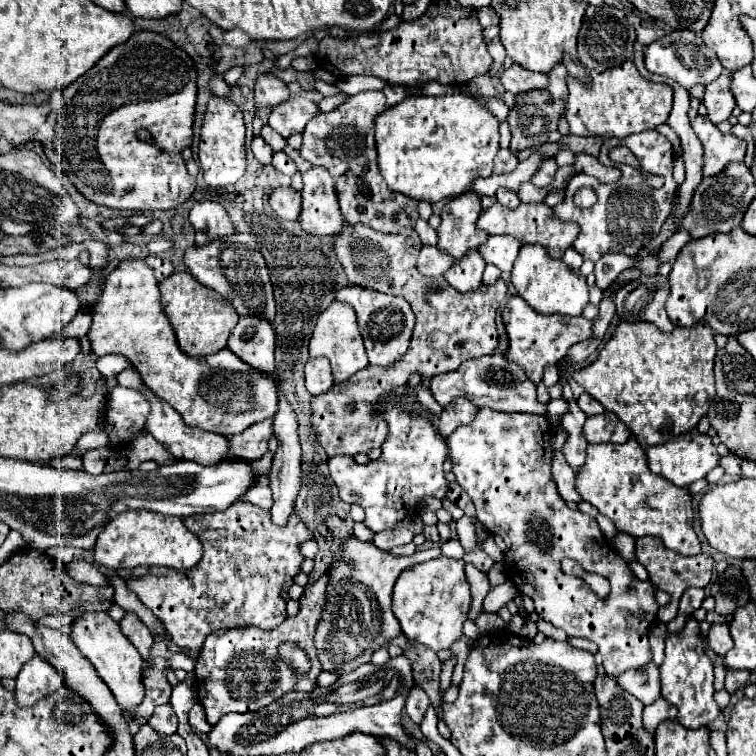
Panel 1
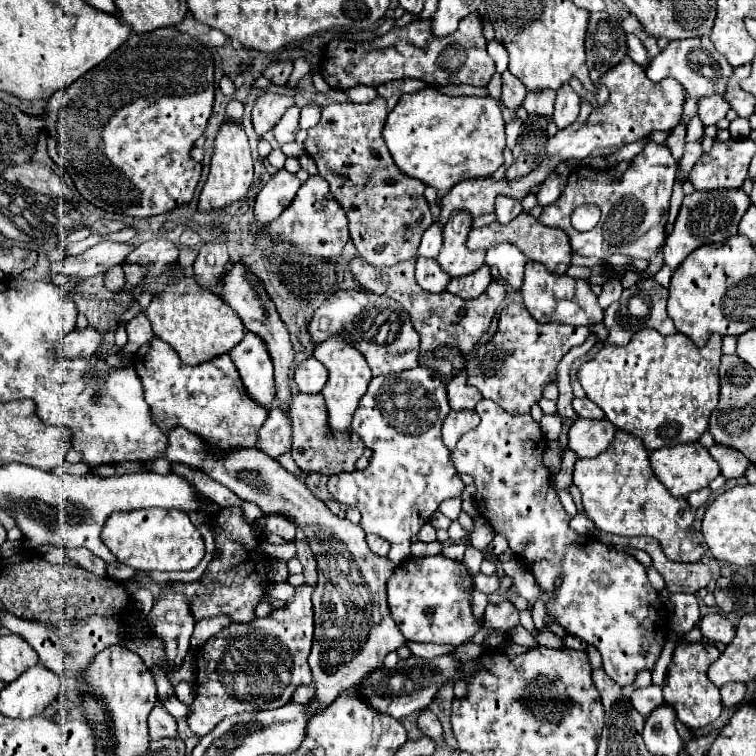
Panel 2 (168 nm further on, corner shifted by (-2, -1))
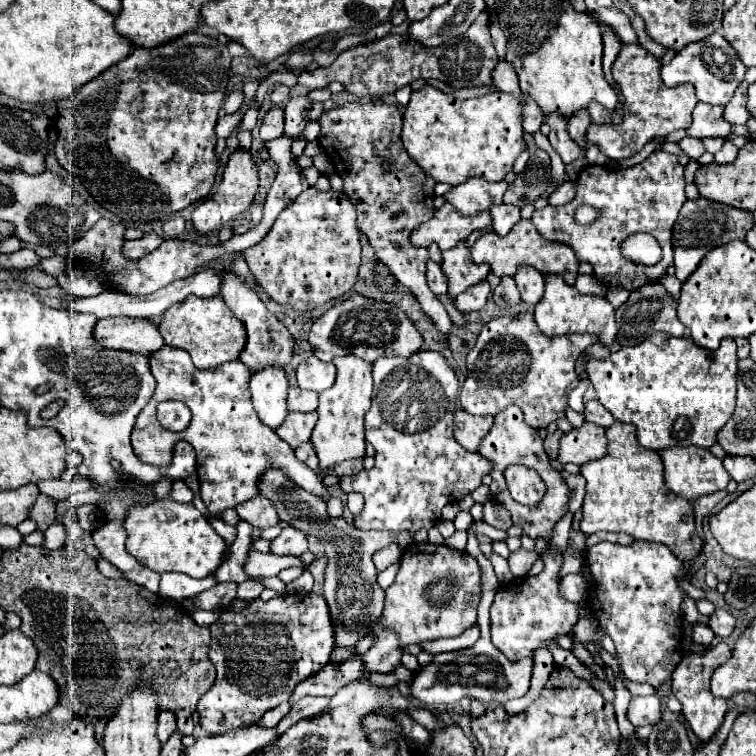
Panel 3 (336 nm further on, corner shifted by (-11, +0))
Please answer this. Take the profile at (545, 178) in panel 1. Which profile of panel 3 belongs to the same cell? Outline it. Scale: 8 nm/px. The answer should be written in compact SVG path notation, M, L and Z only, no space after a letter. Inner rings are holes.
M564 180L548 198L550 204L554 206L560 206L560 204L566 204L568 200L572 200L572 196L576 194L576 182L574 180Z

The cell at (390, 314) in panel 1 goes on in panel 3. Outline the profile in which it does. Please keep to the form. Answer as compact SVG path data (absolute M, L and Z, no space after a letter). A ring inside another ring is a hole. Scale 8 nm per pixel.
M352 292L348 298L336 302L328 308L310 330L310 346L316 358L330 362L334 356L354 354L366 362L376 362L378 358L410 358L424 344L422 334L416 324L404 314L404 310L392 302L366 298L358 292Z

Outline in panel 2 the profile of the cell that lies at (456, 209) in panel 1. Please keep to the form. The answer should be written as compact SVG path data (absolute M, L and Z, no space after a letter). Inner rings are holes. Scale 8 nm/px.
M455 211L443 229L443 247L437 255L437 263L449 277L475 273L485 263L485 251L469 251L465 247L469 231L471 217L463 211Z

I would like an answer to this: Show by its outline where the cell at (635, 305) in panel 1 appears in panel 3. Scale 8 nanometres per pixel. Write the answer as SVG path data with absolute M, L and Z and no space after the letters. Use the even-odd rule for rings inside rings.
M660 282L644 284L638 290L630 292L630 298L616 310L616 324L618 324L618 344L620 346L636 346L652 332L668 332L670 336L684 336L686 328L680 324L676 316L676 300Z

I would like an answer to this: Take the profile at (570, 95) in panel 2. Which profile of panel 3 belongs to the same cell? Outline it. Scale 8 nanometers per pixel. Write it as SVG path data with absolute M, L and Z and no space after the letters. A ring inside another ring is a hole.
M578 110L572 114L572 118L568 118L568 134L572 136L572 140L576 140L578 146L584 148L584 132L590 126L590 114L588 110Z

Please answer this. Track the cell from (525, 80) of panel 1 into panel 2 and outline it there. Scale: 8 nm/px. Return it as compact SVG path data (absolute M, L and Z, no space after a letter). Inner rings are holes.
M539 91L539 93L527 93L523 107L529 115L539 115L545 121L551 121L553 117L553 105L555 105L555 91Z

